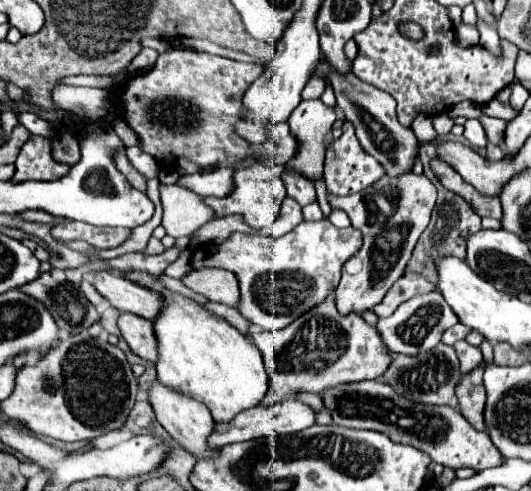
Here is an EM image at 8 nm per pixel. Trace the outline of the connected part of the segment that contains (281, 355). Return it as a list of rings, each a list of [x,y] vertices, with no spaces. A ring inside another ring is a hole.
[[[331,294],[325,304],[317,306],[317,310],[311,310],[309,314],[303,314],[297,322],[293,322],[293,326],[287,326],[281,332],[251,332],[269,374],[269,392],[261,406],[273,406],[297,392],[321,394],[323,390],[337,388],[341,384],[375,380],[391,366],[391,352],[377,328],[369,326],[357,314],[341,318],[333,302],[335,298]]]

